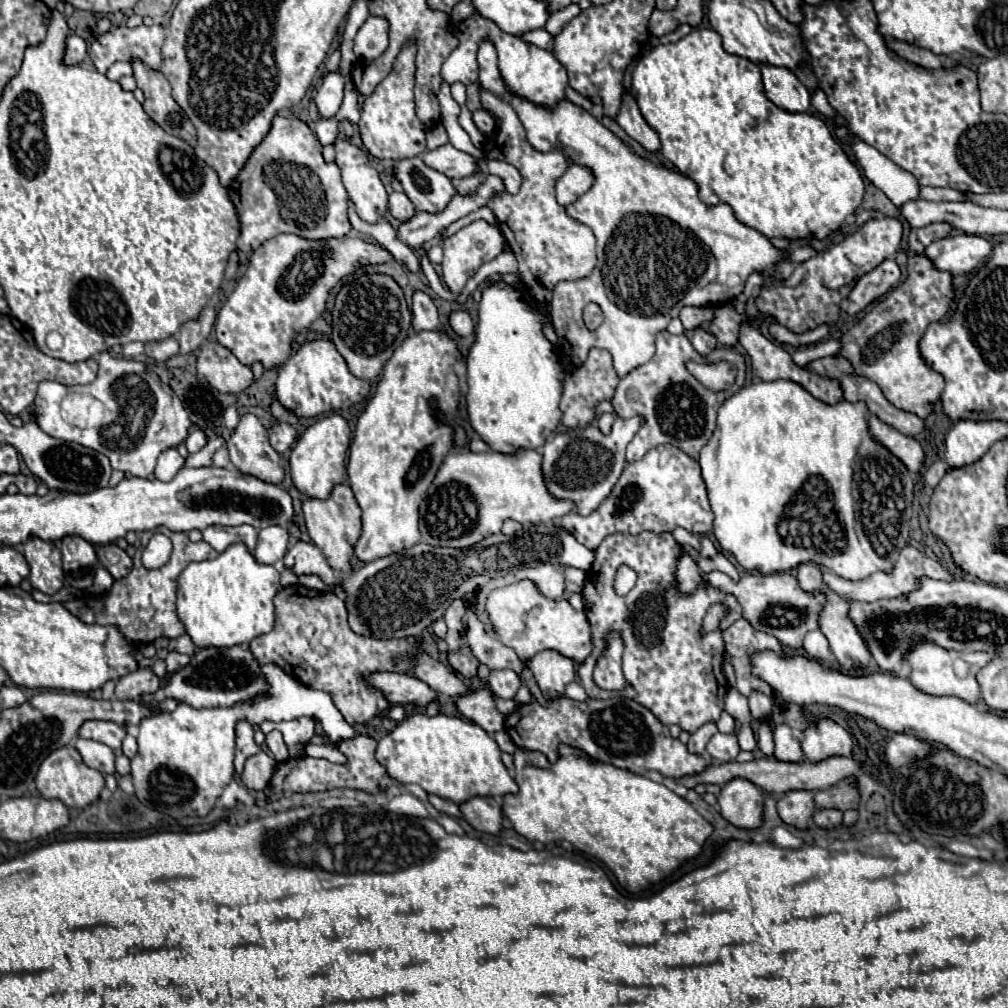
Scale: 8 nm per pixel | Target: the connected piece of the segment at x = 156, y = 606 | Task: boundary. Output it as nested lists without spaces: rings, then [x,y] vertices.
[[[165,526],[143,532],[141,542],[145,544],[145,538],[151,538],[157,532],[161,532],[165,536],[173,536],[173,554],[171,554],[171,560],[165,566],[161,566],[157,570],[147,570],[141,564],[143,546],[139,546],[135,556],[133,556],[131,572],[125,578],[115,580],[107,594],[103,594],[103,596],[85,594],[85,596],[63,602],[63,606],[71,614],[75,614],[79,620],[83,620],[85,624],[103,624],[103,626],[113,624],[113,626],[117,626],[121,630],[121,634],[125,636],[125,640],[129,640],[129,644],[133,644],[133,646],[145,646],[159,636],[177,638],[177,636],[185,634],[185,626],[181,624],[181,620],[177,618],[177,612],[175,612],[177,576],[185,570],[187,564],[197,562],[197,560],[211,560],[211,558],[217,556],[217,552],[207,542],[203,542],[203,540],[191,542],[185,532],[171,532]]]

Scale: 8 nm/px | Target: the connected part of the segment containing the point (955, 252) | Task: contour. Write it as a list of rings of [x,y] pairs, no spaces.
[[[951,234],[947,238],[935,240],[925,248],[925,256],[933,260],[939,270],[949,270],[951,274],[967,274],[993,252],[993,244],[983,236],[971,234]]]

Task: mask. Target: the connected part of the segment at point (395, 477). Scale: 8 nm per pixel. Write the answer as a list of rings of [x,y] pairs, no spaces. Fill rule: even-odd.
[[[439,330],[417,332],[405,338],[403,344],[391,356],[391,360],[385,364],[375,396],[371,398],[365,412],[357,420],[347,460],[347,480],[361,508],[361,536],[353,546],[353,556],[361,562],[373,562],[377,558],[401,552],[421,542],[421,534],[417,528],[419,502],[423,500],[447,452],[453,448],[453,430],[451,426],[435,418],[435,410],[429,406],[429,400],[435,396],[437,408],[441,408],[443,416],[447,420],[459,420],[457,402],[461,392],[459,380],[453,372],[453,364],[457,358],[459,358],[457,344],[445,332]]]

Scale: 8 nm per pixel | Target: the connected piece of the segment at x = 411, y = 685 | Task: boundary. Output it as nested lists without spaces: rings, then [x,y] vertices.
[[[371,672],[367,676],[367,684],[369,688],[379,690],[389,704],[427,706],[435,698],[435,692],[425,682],[399,672]]]

